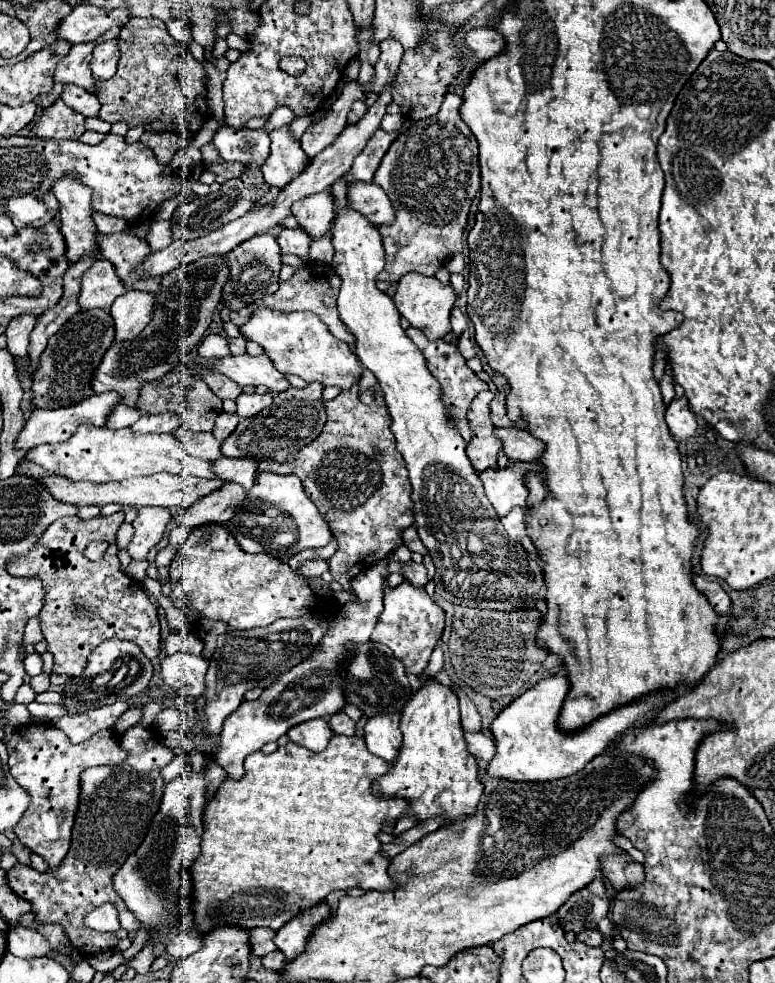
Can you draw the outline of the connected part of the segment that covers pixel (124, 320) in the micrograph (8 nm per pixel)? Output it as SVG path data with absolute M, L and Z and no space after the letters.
M132 289L120 295L110 307L114 319L114 339L136 339L136 335L140 335L142 329L150 323L152 309L154 295Z

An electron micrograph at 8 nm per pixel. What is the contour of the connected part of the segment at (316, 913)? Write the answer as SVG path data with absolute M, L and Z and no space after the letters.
M322 903L320 907L312 907L312 911L304 911L300 919L292 919L292 923L286 923L276 933L276 947L286 955L288 961L294 961L300 953L304 953L306 943L316 927L320 927L324 921L328 921L330 909L328 903Z

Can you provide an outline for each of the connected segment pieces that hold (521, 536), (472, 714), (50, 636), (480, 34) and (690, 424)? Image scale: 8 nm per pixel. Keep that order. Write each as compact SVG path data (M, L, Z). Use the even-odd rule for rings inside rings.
M516 507L516 509L512 509L506 517L502 517L500 521L502 521L506 533L508 533L514 541L522 543L522 547L524 547L528 553L538 555L538 549L534 547L534 541L528 537L526 515L528 515L528 509L526 509L526 507Z
M452 685L452 689L456 691L456 695L460 699L460 713L462 713L462 727L464 727L464 731L466 733L478 733L482 729L480 713L476 711L474 703L468 699L468 695L462 689L458 689L454 685Z
M124 511L114 515L98 515L92 519L64 517L48 527L40 543L28 553L8 563L14 577L38 577L44 585L44 607L40 611L40 627L54 655L54 673L78 677L90 653L106 639L132 641L148 659L160 653L160 623L154 603L136 581L120 571L116 531L124 523ZM90 541L108 541L110 549L100 561L88 561L84 549Z
M476 27L476 29L470 29L462 37L462 43L464 43L464 49L468 51L468 55L478 57L480 61L490 59L490 57L498 55L504 49L502 37L492 27Z
M676 397L668 405L666 423L676 439L688 439L696 433L696 415L690 411L686 397Z

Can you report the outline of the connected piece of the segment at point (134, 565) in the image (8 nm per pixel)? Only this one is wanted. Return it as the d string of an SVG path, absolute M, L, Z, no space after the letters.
M132 561L130 565L128 565L128 575L132 575L134 579L144 579L146 577L146 569L150 567L150 561Z

